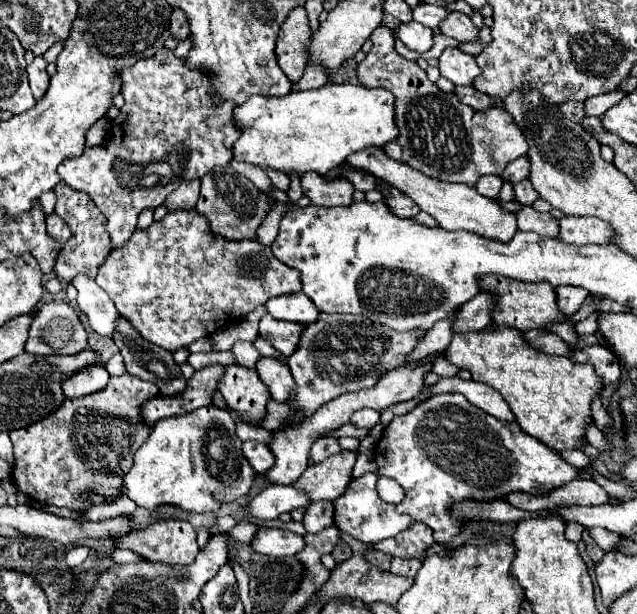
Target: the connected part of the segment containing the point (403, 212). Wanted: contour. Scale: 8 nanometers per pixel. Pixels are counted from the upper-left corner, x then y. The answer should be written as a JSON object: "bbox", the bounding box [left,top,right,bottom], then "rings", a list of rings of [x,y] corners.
{"bbox":[384,186,420,218],"rings":[[[388,186],[388,188],[390,188],[390,192],[384,196],[384,202],[398,218],[414,218],[420,212],[420,206],[414,204],[414,200],[410,200],[406,194],[402,194],[400,190],[396,190],[392,186]]]}

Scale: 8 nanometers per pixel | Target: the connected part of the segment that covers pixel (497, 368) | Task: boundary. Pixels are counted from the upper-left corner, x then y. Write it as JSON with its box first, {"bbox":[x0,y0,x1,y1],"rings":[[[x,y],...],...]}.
{"bbox":[446,326,604,452],"rings":[[[496,326],[494,330],[480,330],[470,334],[454,334],[446,350],[446,358],[458,368],[468,370],[472,374],[472,380],[484,382],[494,390],[498,390],[508,402],[510,410],[514,412],[516,422],[526,434],[542,440],[546,446],[554,448],[556,452],[580,450],[584,444],[588,444],[586,428],[592,424],[592,400],[598,394],[602,394],[604,388],[602,380],[596,376],[590,364],[574,364],[566,356],[542,354],[530,348],[522,340],[522,334],[516,328],[506,328],[506,326]]]}

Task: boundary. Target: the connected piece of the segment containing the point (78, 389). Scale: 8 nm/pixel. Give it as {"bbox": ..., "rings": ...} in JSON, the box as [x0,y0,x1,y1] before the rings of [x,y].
{"bbox":[62,366,110,398],"rings":[[[88,366],[84,368],[84,372],[74,374],[72,378],[68,378],[62,384],[62,390],[66,394],[66,398],[80,398],[80,396],[88,396],[90,392],[100,392],[106,388],[110,374],[106,372],[104,366]]]}

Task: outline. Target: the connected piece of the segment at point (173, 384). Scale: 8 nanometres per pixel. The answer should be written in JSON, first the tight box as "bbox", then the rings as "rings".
{"bbox":[112,316,186,396],"rings":[[[120,316],[120,324],[116,324],[116,334],[112,334],[112,340],[120,348],[120,354],[124,358],[124,366],[126,366],[128,374],[132,374],[140,380],[154,382],[160,388],[160,394],[164,394],[164,396],[178,396],[184,392],[186,378],[182,376],[180,366],[174,362],[172,354],[168,354],[168,352],[164,352],[164,348],[156,348],[156,344],[144,340],[132,328],[132,324],[128,324],[128,320],[124,320],[124,316]]]}

